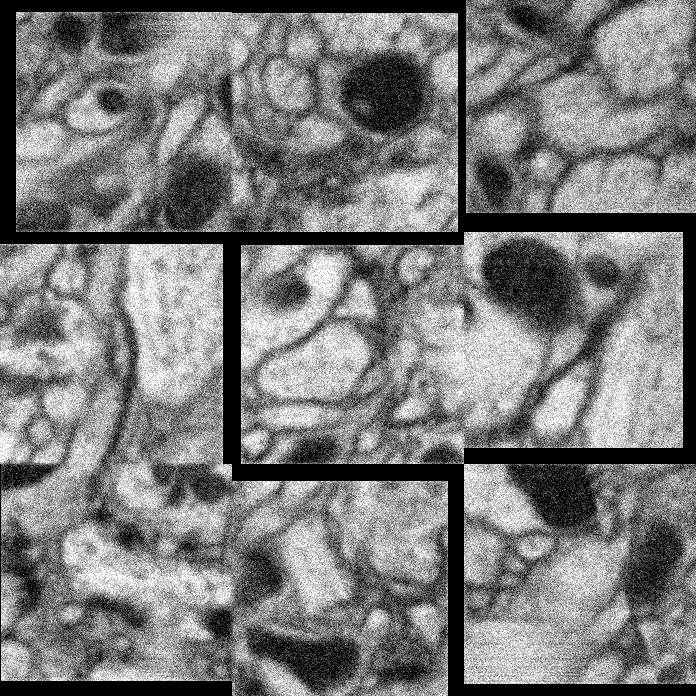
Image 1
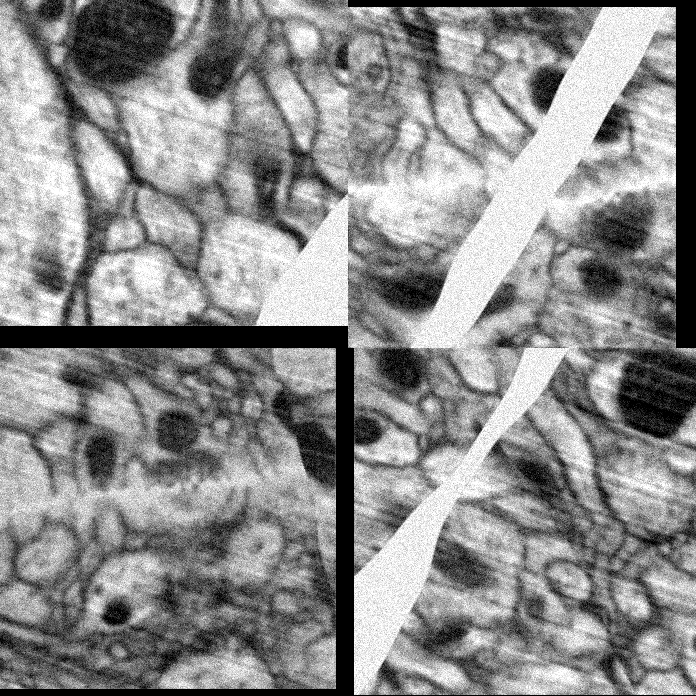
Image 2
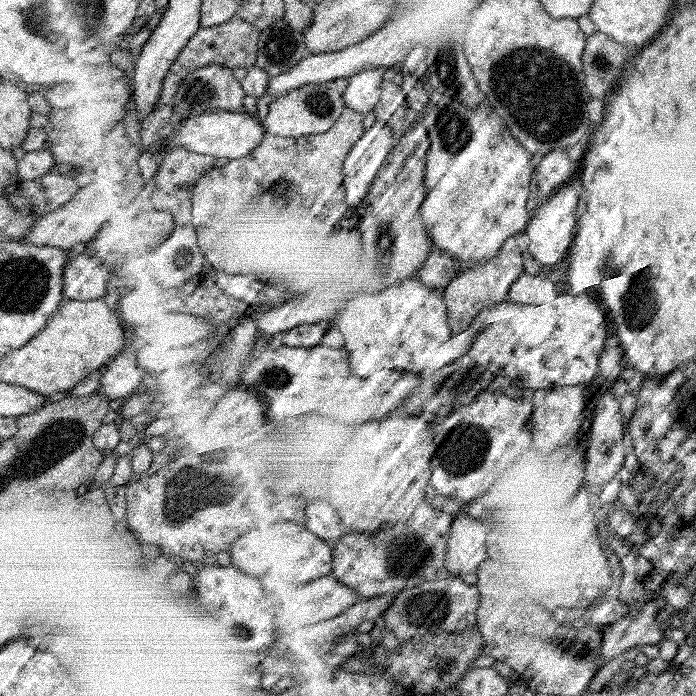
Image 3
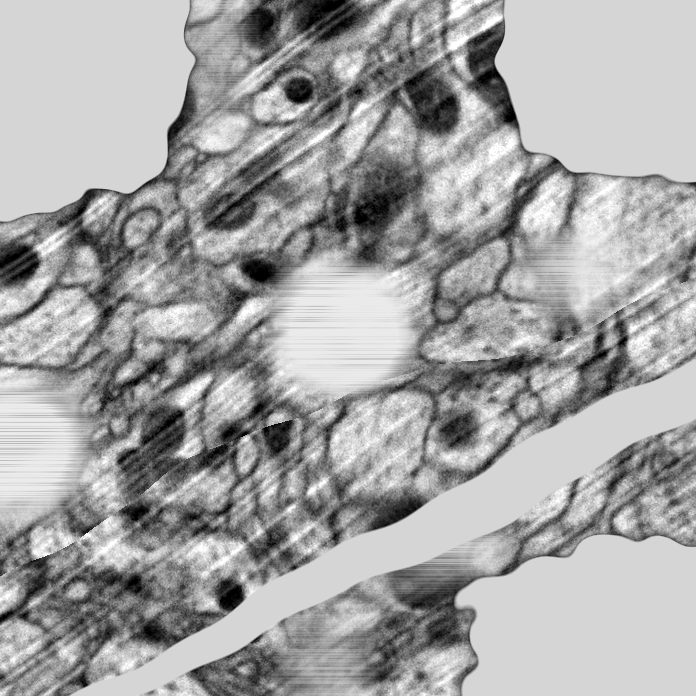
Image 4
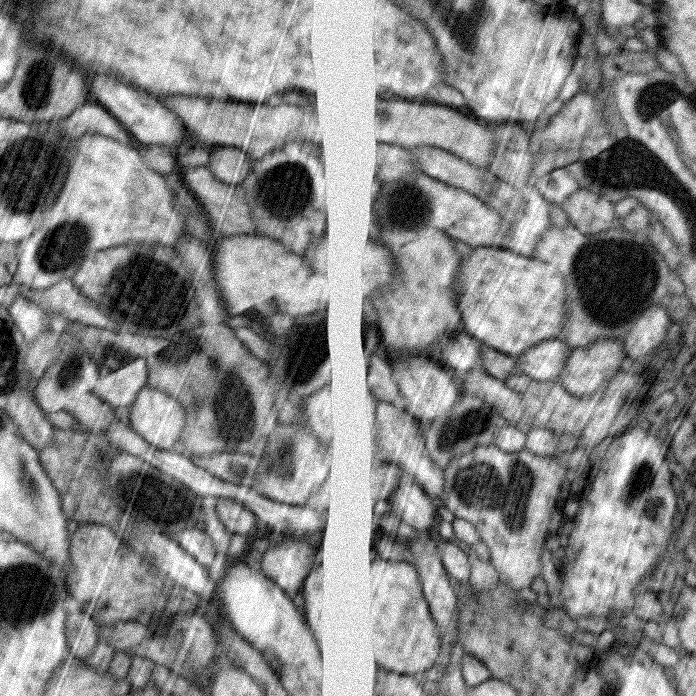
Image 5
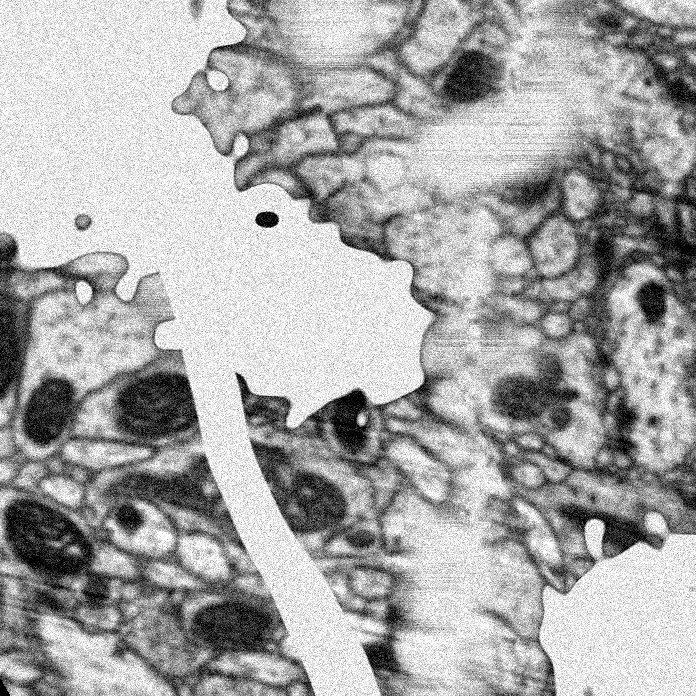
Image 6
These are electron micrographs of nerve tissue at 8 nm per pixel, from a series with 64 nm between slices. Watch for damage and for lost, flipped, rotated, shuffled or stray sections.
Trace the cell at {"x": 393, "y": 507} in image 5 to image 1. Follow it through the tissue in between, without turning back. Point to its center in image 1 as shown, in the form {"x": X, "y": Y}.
{"x": 410, "y": 410}

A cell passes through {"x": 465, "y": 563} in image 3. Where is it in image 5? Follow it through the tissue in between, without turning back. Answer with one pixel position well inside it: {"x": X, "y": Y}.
{"x": 589, "y": 210}

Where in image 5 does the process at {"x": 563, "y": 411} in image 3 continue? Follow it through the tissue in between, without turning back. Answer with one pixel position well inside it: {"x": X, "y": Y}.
{"x": 388, "y": 161}

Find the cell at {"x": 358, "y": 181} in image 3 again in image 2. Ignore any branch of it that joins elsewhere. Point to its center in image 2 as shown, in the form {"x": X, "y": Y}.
{"x": 299, "y": 114}

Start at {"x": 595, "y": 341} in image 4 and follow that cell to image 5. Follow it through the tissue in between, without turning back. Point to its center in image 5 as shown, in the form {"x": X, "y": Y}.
{"x": 287, "y": 194}

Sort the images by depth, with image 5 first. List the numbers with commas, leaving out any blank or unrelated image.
5, 6, 1, 4, 2, 3

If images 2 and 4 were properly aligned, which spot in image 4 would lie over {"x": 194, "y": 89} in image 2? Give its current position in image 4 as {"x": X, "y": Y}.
{"x": 451, "y": 130}

